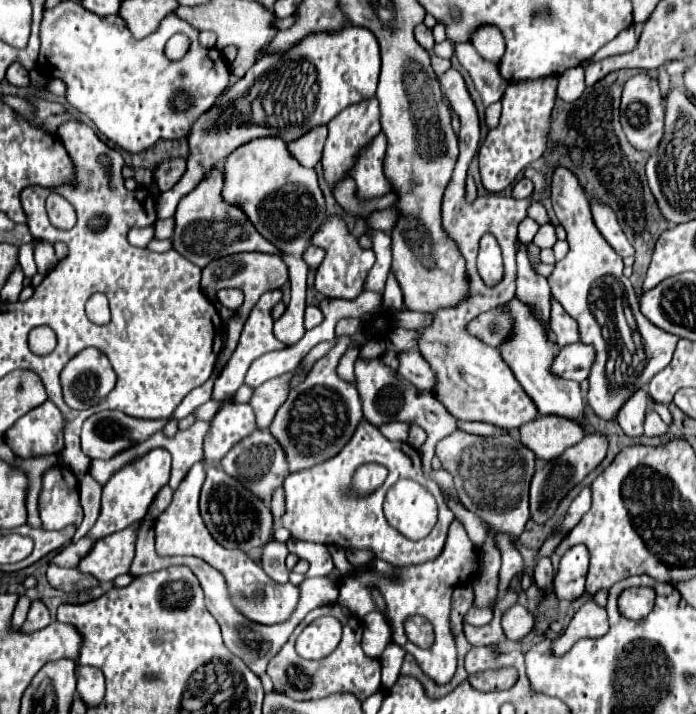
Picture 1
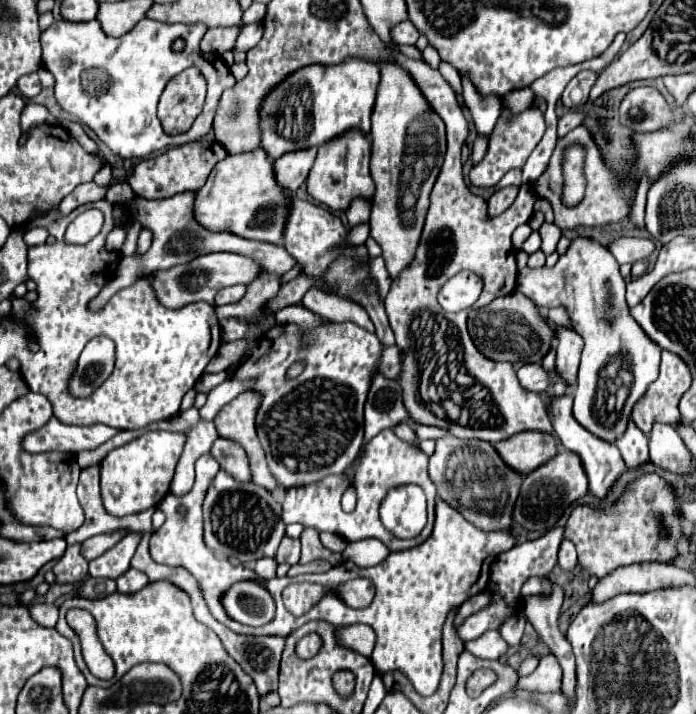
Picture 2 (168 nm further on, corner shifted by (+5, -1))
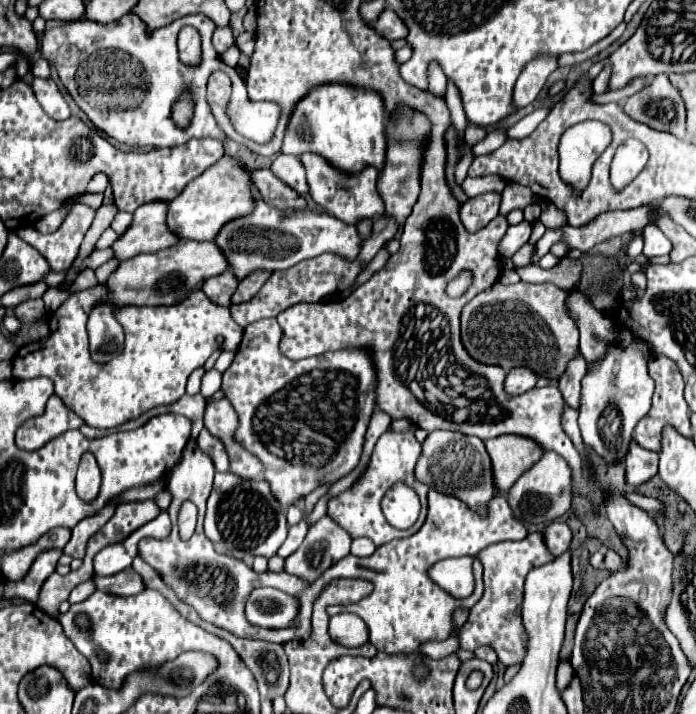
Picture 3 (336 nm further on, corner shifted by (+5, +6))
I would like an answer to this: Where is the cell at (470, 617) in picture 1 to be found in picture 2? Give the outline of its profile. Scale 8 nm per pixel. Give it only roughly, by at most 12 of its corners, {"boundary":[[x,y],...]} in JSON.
{"boundary":[[564,528],[518,544],[492,562],[492,606],[468,616],[468,642],[518,610],[520,586],[546,576]]}

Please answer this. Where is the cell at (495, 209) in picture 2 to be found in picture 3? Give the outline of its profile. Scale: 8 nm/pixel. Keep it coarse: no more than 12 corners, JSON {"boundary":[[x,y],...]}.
{"boundary":[[498,193],[472,197],[460,207],[466,231],[476,233],[498,215]]}

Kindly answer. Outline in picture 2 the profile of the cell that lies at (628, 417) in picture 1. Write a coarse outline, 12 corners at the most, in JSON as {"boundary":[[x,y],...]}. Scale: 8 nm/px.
{"boundary":[[632,420],[614,444],[626,466],[650,460],[648,438]]}

